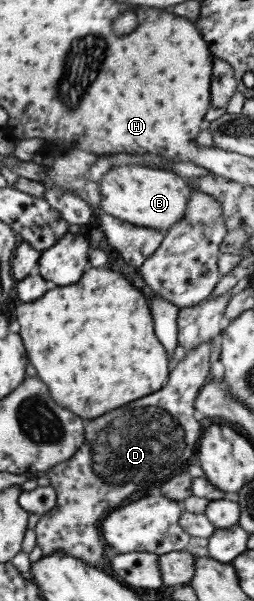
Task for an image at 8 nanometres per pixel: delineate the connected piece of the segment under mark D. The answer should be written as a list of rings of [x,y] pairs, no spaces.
[[[208,339],[184,353],[183,359],[168,372],[167,387],[163,385],[153,395],[145,395],[87,421],[85,439],[78,450],[69,459],[44,471],[56,498],[55,505],[38,517],[33,528],[43,556],[63,551],[89,566],[107,570],[109,561],[104,557],[102,535],[95,525],[133,491],[141,491],[149,483],[167,477],[175,469],[181,469],[181,465],[184,469],[184,462],[196,449],[203,429],[197,423],[193,402],[209,375],[210,343]]]

